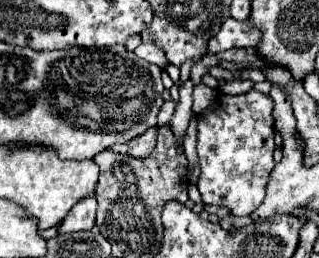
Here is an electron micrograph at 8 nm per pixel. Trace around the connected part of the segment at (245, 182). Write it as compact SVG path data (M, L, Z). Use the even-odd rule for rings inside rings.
M255 89L241 95L219 95L203 113L197 115L197 155L201 163L201 177L197 189L205 205L221 205L231 211L231 215L253 213L265 197L265 187L273 171L273 151L275 151L275 131L273 131L273 99Z

